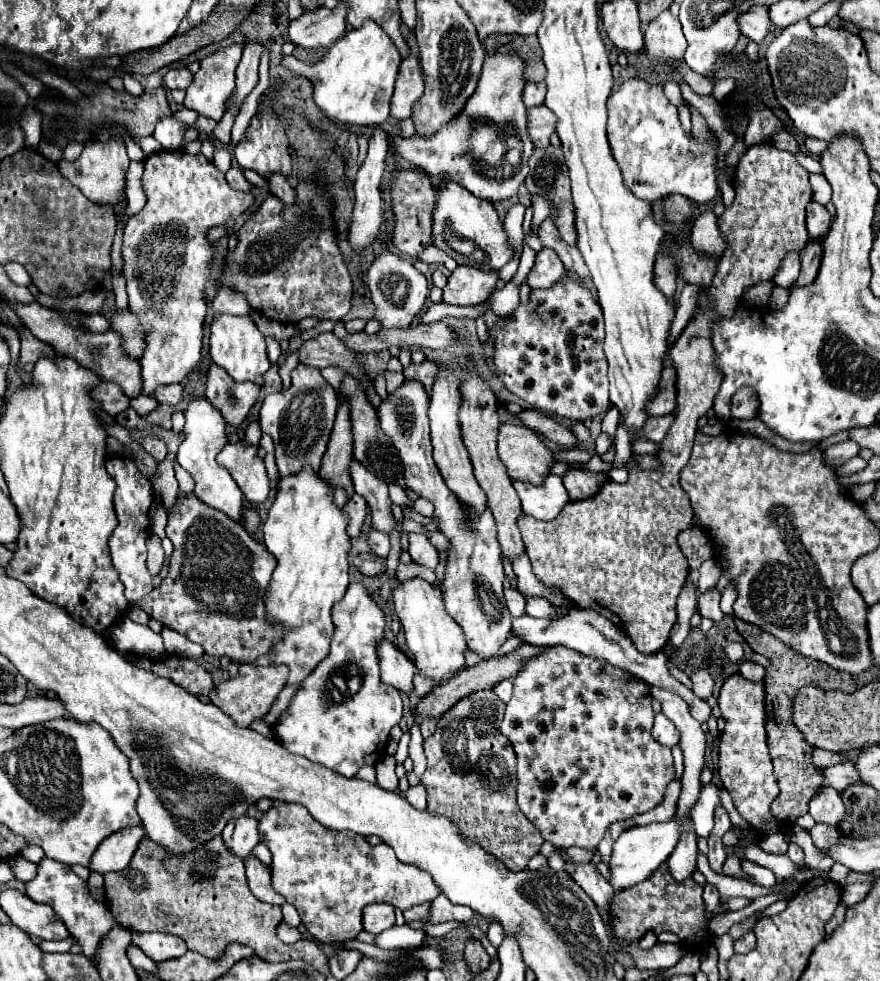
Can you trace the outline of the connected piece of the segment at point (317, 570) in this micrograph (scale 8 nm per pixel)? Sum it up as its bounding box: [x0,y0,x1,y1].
[262,465,352,683]

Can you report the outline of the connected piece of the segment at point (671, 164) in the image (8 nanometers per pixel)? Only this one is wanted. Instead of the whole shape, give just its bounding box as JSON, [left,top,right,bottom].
[608,77,720,203]

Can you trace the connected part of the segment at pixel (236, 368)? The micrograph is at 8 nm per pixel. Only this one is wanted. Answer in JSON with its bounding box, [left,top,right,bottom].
[210,313,270,385]

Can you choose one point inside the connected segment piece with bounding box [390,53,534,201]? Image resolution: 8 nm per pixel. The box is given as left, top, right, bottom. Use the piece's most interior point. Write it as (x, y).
(469, 150)

